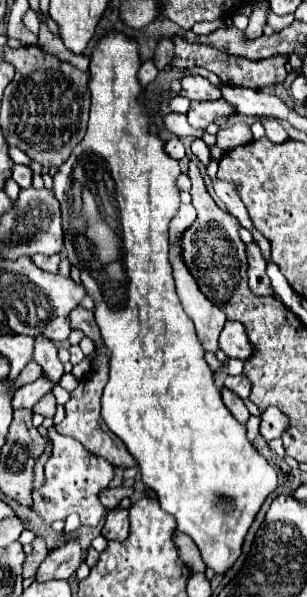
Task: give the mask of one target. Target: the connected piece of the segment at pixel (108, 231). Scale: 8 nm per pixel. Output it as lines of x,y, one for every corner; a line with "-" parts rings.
107,33
107,37
103,37
93,55
91,55
91,81
89,81
89,91
91,91
91,117
89,117
89,129
87,135
83,137
83,141
73,149
71,157
59,167
59,173
53,177
53,191
55,197
61,203
61,213
63,213
63,231
65,231
65,255
69,257
69,261
73,265
79,267
81,271
81,281
87,289
87,295
95,301
95,321
101,329
101,337
105,347
111,353
111,361
109,361
109,381
105,385
103,391
103,419
107,421
109,429
127,445
129,453
137,459
139,467
141,467
141,475
143,475
143,483
153,489
157,493
159,505
163,511
171,513
175,517
177,523
177,531
187,533
195,545
201,551
203,563
207,567
211,567
217,575
227,573
235,561
241,555
243,549
243,541
245,535
251,527
251,523
255,521
261,505
265,503
265,499
275,491
277,487
277,473
275,469
267,463
265,457
261,457
257,453
257,449
249,443
247,435
245,435
245,425
241,425
223,405
221,401
221,393
215,387
213,381
213,373
209,369
209,365
205,363
203,355
203,347
199,345
199,339
195,337
195,329
191,325
191,319
187,317
187,313
181,307
181,301
175,293
175,285
173,285
173,277
171,277
171,263
169,263
169,221
175,217
181,201
179,201
179,189
175,185
179,171
179,163
175,159
171,159
165,151
163,151
163,141
157,135
151,135
147,131
147,125
151,121
151,113
147,107
137,103
139,93
143,91
143,87
137,81
137,71
139,71
141,59
139,59
139,47
135,41
127,39
121,33

